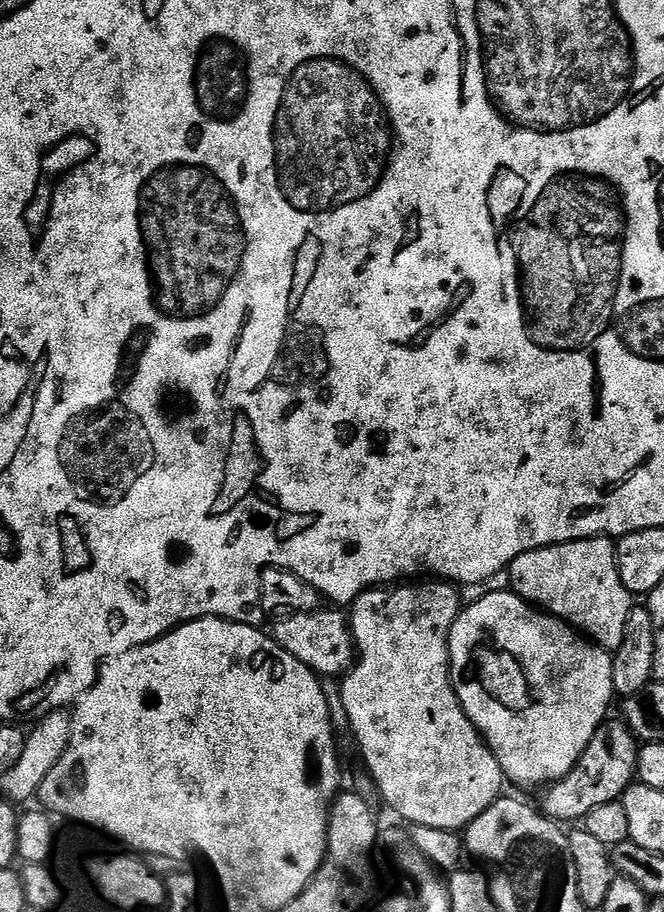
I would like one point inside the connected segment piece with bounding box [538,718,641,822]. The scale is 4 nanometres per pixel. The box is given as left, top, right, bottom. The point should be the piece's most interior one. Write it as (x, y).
(607, 768)

